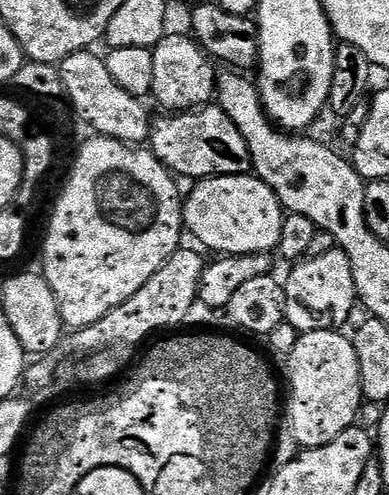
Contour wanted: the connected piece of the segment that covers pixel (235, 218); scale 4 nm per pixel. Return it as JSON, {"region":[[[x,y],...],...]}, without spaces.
{"region":[[[220,174],[216,178],[202,178],[195,183],[192,191],[187,191],[183,199],[184,224],[187,233],[193,234],[205,251],[213,250],[213,255],[230,254],[272,254],[280,245],[285,209],[278,196],[260,178],[247,174]]]}

